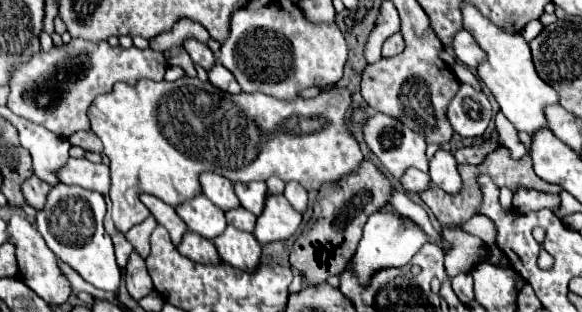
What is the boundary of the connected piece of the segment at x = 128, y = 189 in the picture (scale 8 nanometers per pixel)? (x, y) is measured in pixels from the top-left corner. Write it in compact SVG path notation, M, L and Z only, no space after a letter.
M181 77L177 79L175 83L167 83L167 81L143 81L143 83L137 83L135 87L127 87L125 83L117 83L113 87L111 93L105 93L105 95L97 95L95 101L91 103L89 107L89 119L91 119L91 131L103 141L103 153L109 157L109 167L111 167L111 191L109 191L109 197L111 197L111 215L113 215L113 221L117 225L119 231L127 233L133 225L145 221L149 217L149 209L141 203L139 195L141 193L149 193L149 195L155 195L159 197L161 201L169 203L171 207L179 207L181 203L201 195L201 183L199 183L199 175L201 173L207 173L207 171L213 171L217 175L223 175L227 177L231 183L251 183L251 181L267 181L269 177L279 177L283 183L289 183L289 181L297 181L299 185L303 185L307 191L319 191L325 183L339 183L343 181L345 177L349 177L351 173L355 173L363 161L363 153L359 149L359 143L353 139L353 135L349 133L347 125L345 125L345 113L351 109L351 97L349 97L349 91L343 91L343 89L331 89L331 91L321 91L317 97L313 99L295 99L291 103L283 103L279 99L271 99L269 95L261 95L261 93L239 93L239 95L231 95L231 93L225 93L225 91L219 91L217 87L213 87L211 83L203 83L199 81L197 77Z

